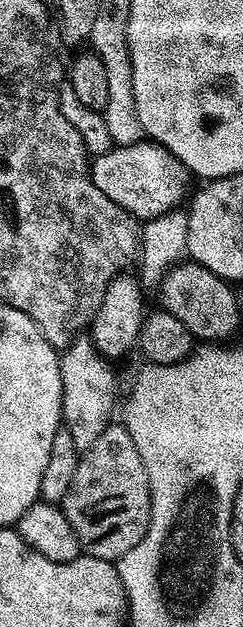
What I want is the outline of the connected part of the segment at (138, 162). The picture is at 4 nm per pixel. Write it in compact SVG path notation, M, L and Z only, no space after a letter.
M151 141L113 147L107 153L95 156L90 165L90 174L94 185L97 185L110 201L114 201L124 211L131 213L138 221L147 221L153 218L153 215L171 212L168 210L181 201L192 181L188 167L182 165L169 150Z

